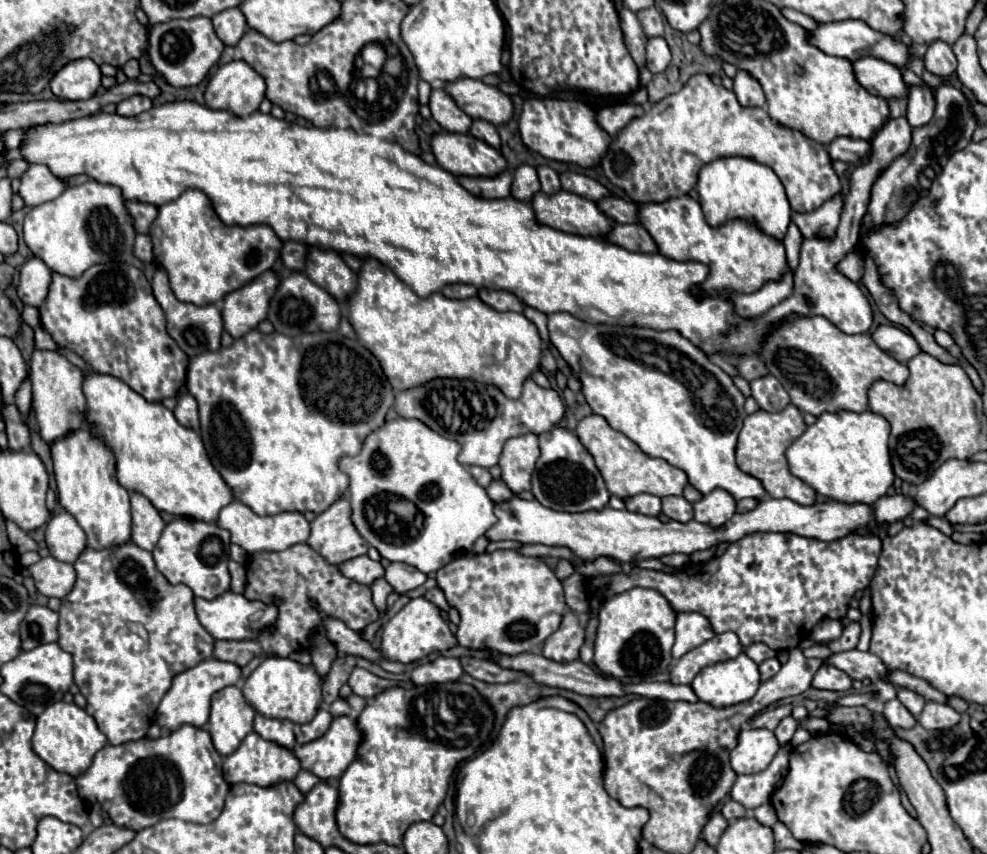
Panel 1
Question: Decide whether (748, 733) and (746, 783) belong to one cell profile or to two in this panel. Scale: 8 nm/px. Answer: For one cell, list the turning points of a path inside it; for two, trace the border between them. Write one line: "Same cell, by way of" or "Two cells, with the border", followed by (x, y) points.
Two cells, with the border (738, 775), (756, 774), (757, 772), (762, 772), (773, 761), (773, 758), (775, 757), (775, 754), (779, 751), (780, 746)

